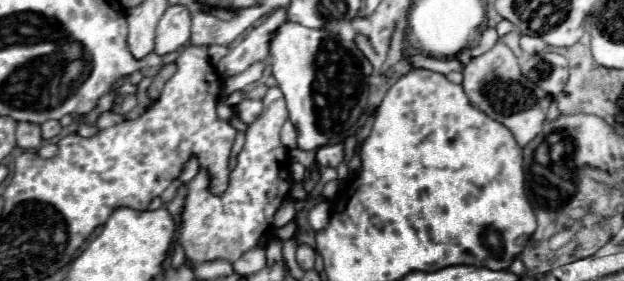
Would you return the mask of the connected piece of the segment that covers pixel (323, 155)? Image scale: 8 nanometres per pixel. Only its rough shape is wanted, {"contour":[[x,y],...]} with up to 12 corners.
{"contour":[[326,144],[316,152],[316,162],[336,168],[344,160],[342,144]]}

